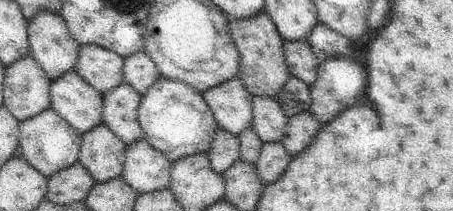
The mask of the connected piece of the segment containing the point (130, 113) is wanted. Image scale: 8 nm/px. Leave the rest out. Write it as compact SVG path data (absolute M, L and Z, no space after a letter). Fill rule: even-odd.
M120 84L104 97L103 123L108 125L126 145L143 137L138 123L141 96L129 84Z

